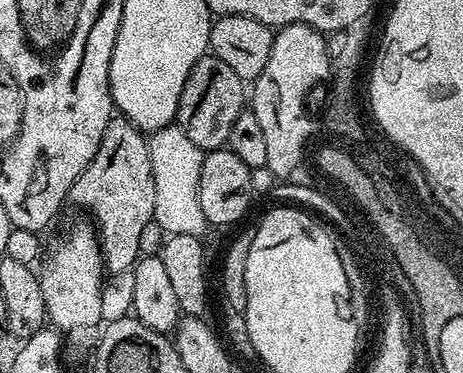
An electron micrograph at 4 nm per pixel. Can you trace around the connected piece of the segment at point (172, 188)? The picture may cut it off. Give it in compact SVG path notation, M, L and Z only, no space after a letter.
M174 124L153 133L149 137L148 149L155 180L152 215L155 227L160 227L168 236L190 234L203 237L204 228L209 227L206 214L202 214L202 206L198 202L198 178L201 177L204 152Z

